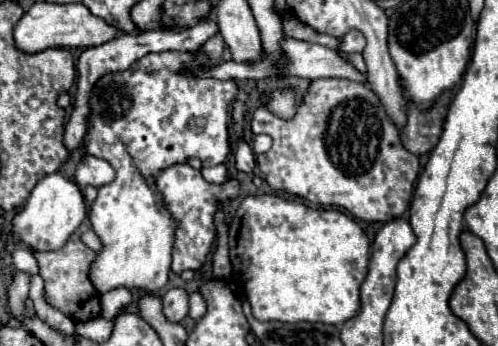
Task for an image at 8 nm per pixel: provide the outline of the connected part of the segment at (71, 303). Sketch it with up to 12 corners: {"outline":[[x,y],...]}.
{"outline":[[79,235],[35,253],[47,301],[75,321],[99,315],[91,251]]}

